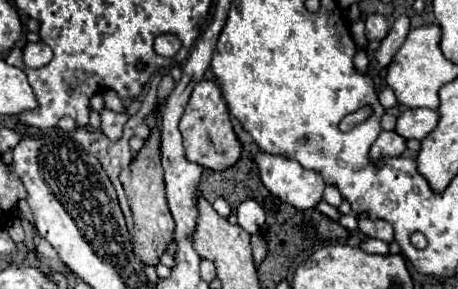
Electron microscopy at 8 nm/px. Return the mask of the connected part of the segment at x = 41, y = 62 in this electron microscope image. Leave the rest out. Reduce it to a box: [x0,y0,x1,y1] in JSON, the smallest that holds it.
[23,41,53,69]

